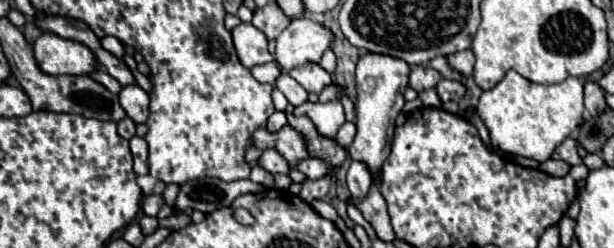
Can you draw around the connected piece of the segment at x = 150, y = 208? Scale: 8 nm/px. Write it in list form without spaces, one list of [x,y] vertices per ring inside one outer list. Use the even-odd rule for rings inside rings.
[[[150,194],[142,202],[142,210],[144,210],[146,216],[156,216],[162,204],[164,204],[164,196],[162,194]]]

